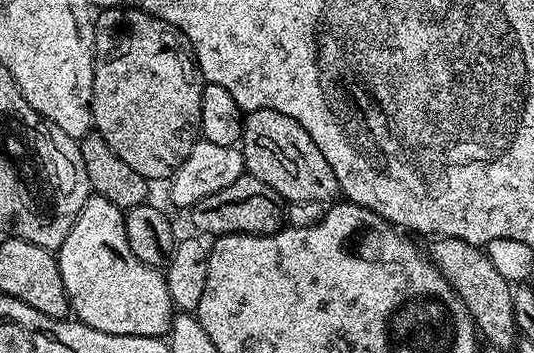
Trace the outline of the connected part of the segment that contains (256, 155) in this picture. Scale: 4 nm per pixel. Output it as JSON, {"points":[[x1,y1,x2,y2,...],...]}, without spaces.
{"points":[[267,108,245,113,240,147,246,172,252,178,260,178,264,186,272,186,272,190,276,190,283,201,329,206,339,199,338,183,336,174,332,174,332,166,324,162,320,146,308,138,308,130,304,130,296,118,288,118,288,114,280,114,280,110]]}

